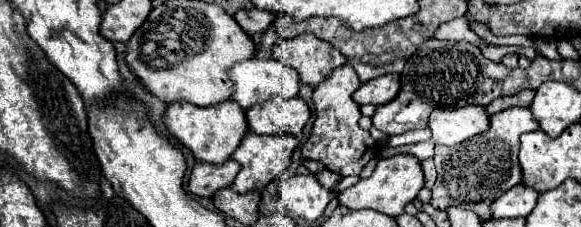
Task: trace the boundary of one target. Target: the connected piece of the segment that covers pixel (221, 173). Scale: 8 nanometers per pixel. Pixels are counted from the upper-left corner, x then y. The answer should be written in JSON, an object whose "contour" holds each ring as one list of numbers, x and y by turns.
{"contour":[[229,158,225,164,219,166,197,162,191,170,187,186,195,196,213,196,223,188,231,188,239,168,241,168,239,162,235,162,233,158]]}

